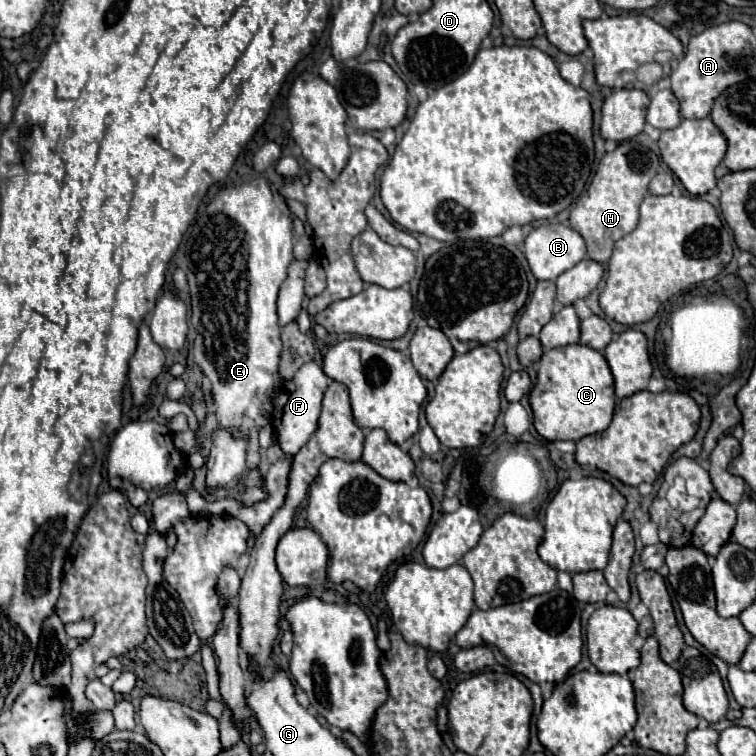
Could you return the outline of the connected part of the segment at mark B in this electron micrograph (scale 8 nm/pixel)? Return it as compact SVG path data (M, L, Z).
M570 225L536 227L524 241L526 259L536 279L556 279L586 257L586 243Z

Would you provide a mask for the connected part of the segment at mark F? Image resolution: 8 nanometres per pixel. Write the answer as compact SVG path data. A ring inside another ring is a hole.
M314 361L304 363L298 373L284 385L282 393L278 395L278 411L276 411L276 421L274 429L278 435L278 443L286 455L296 455L312 437L312 433L318 429L318 417L322 409L322 397L328 389L328 377L324 375L322 367L316 365Z

